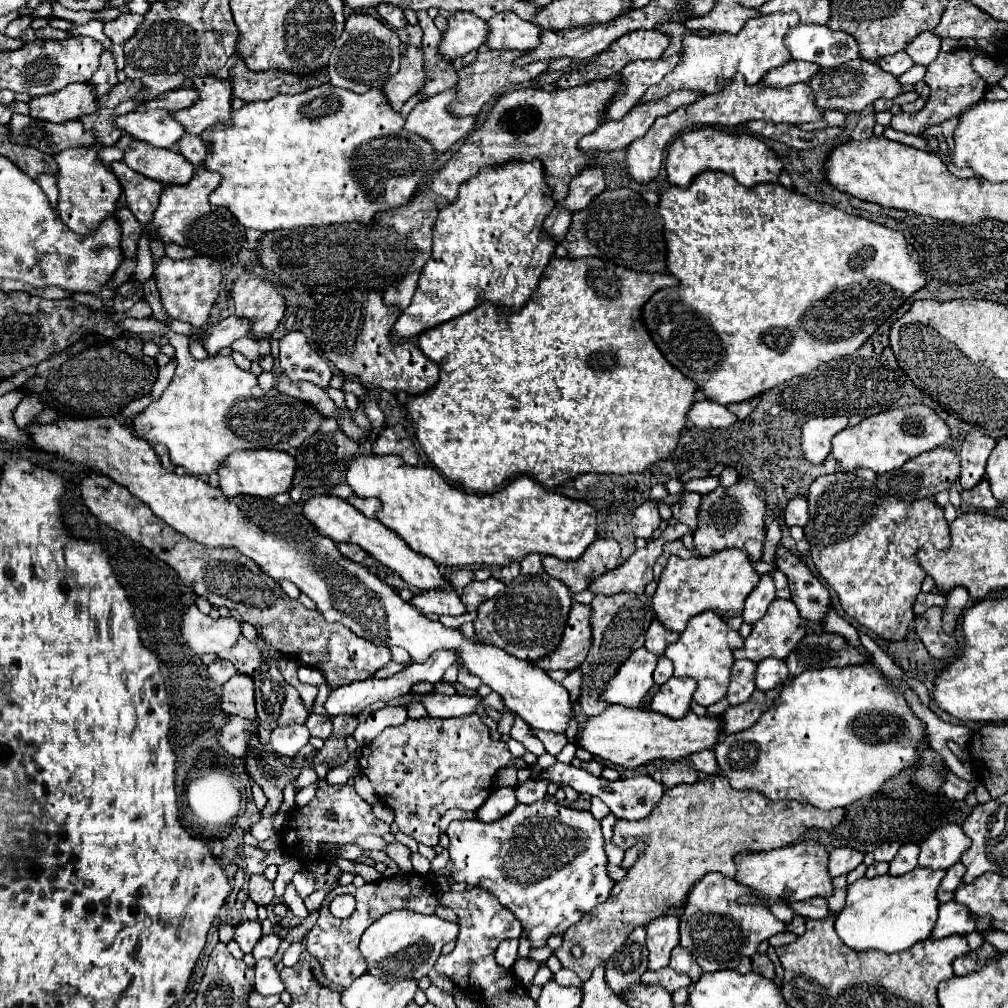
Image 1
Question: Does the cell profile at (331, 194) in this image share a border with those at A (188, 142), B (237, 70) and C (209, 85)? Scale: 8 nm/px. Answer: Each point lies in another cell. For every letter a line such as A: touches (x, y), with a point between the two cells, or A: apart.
A: touches (206, 148)
B: touches (276, 95)
C: touches (220, 124)

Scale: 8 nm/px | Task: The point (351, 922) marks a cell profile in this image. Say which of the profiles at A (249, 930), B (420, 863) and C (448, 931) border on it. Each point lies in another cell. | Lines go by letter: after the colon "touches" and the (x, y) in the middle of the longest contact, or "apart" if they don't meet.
A: apart
B: touches (419, 874)
C: touches (376, 919)

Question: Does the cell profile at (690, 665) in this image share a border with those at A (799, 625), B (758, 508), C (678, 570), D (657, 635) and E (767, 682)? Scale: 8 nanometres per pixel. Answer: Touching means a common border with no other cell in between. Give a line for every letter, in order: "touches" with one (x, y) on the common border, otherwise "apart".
A: touches (737, 648)
B: apart
C: touches (702, 612)
D: touches (672, 643)
E: apart

